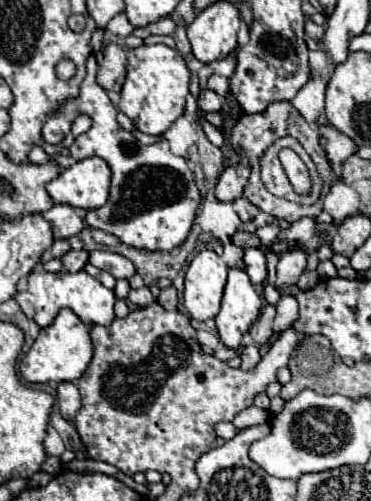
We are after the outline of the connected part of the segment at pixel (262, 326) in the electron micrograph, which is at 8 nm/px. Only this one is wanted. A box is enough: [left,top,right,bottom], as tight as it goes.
[250,305,276,345]

